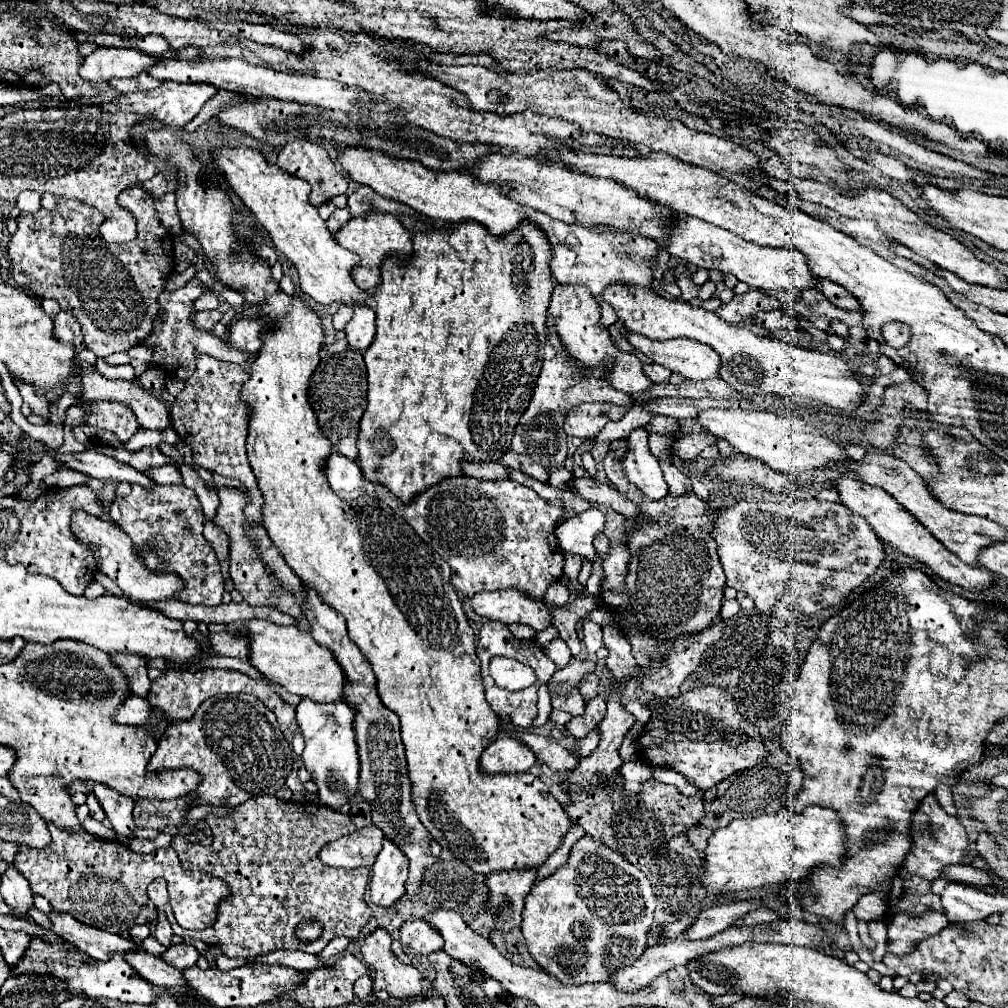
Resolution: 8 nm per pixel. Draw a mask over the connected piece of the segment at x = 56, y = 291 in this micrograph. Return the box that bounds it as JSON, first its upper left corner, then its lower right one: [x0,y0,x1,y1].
[9,186,175,358]

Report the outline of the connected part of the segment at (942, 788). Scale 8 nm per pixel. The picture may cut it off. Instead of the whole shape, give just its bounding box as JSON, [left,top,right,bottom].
[935,784,957,816]

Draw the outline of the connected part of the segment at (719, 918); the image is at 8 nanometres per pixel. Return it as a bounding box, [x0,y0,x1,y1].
[687,900,763,940]

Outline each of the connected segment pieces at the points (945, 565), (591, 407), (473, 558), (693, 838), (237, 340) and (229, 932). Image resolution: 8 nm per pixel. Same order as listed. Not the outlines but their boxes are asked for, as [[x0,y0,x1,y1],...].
[[835,474,995,590],[565,404,627,438],[327,454,565,598],[687,826,713,856],[229,318,263,356],[147,796,373,958]]

